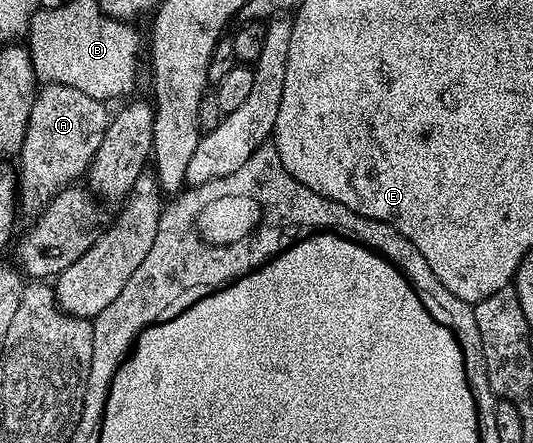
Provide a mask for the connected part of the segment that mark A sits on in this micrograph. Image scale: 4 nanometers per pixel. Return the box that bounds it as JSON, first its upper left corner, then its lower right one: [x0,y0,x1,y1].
[18,84,110,215]

